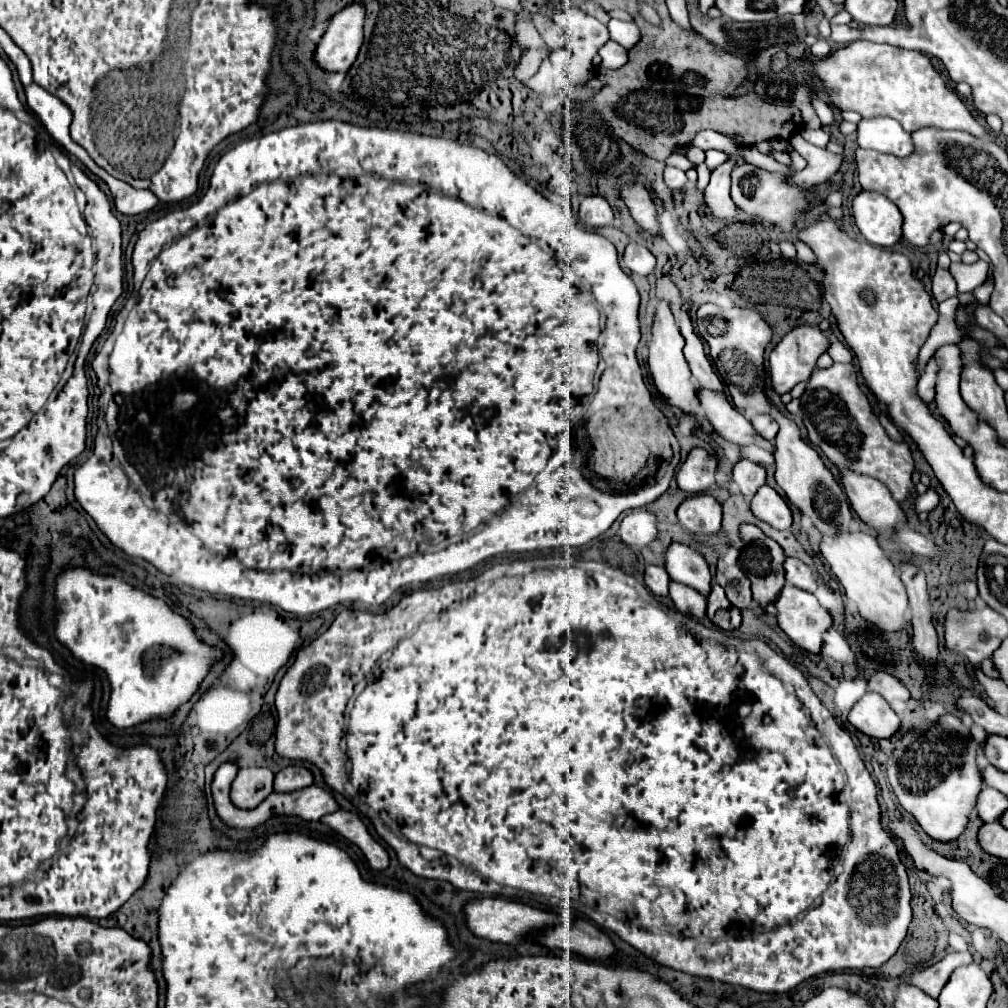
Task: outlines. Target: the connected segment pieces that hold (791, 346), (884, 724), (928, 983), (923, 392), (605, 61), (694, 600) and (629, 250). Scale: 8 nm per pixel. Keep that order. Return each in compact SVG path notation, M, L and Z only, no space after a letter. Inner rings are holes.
M799 326L795 330L791 330L771 352L769 356L769 364L771 364L771 382L777 394L785 394L789 392L795 384L799 382L807 382L811 372L817 366L817 360L823 352L827 352L829 348L829 338L815 326Z
M867 692L849 712L849 722L863 734L873 738L891 738L899 730L899 716L885 698Z
M949 952L943 960L935 962L933 966L929 966L925 970L919 970L919 972L913 972L909 984L917 984L917 988L921 988L929 996L937 998L939 992L941 992L941 988L947 984L951 972L957 966L969 964L969 962L973 962L973 958L971 958L969 952Z
M931 356L929 358L929 364L925 366L925 372L923 372L923 380L919 380L919 396L925 400L925 402L933 402L935 400L935 378L937 378L937 370L939 370L940 361L937 356Z
M613 40L607 41L598 51L601 64L607 69L618 69L628 61L627 50Z
M669 582L669 598L673 600L673 604L685 612L685 614L693 614L697 618L705 616L707 610L707 600L703 594L699 594L697 590L679 584L679 582Z
M631 242L631 244L625 248L623 264L625 264L625 268L631 270L633 274L649 276L649 274L655 270L655 256L653 256L643 244Z

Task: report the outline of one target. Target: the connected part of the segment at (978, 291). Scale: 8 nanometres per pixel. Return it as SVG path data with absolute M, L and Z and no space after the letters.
M985 282L985 284L981 284L981 286L977 286L977 288L973 290L975 298L979 300L979 304L987 304L991 292L993 292L993 284L991 284L991 282Z

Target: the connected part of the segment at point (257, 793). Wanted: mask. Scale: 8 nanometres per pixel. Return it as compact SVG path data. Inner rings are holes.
M241 768L231 786L231 800L237 808L255 808L273 792L273 772L269 768Z

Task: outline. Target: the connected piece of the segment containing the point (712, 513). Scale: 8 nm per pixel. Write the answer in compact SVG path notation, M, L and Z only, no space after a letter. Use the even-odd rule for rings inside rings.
M711 494L685 498L677 516L691 534L717 534L721 530L721 504Z

